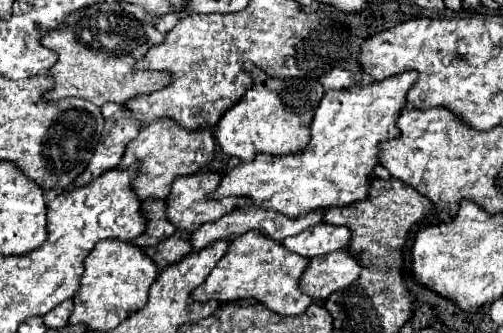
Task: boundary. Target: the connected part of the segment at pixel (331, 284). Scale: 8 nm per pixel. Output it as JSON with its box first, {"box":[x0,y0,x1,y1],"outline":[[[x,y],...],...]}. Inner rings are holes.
{"box":[300,249,360,301],"outline":[[[338,249],[324,257],[312,257],[300,279],[300,289],[314,301],[320,301],[334,291],[350,287],[360,277],[360,271],[360,261],[356,261],[348,249]]]}

